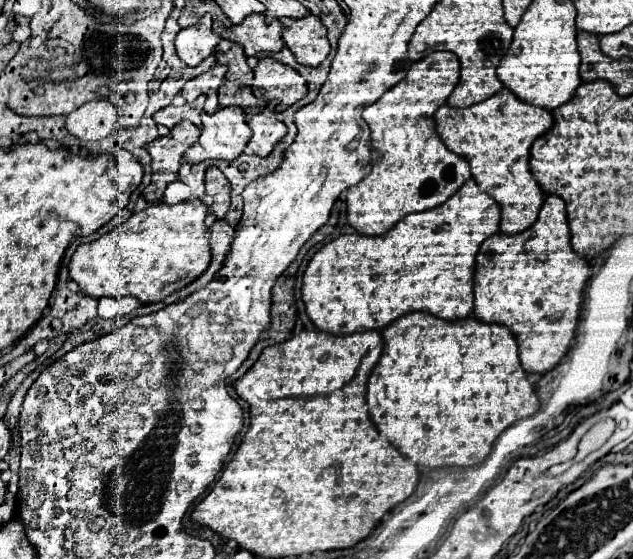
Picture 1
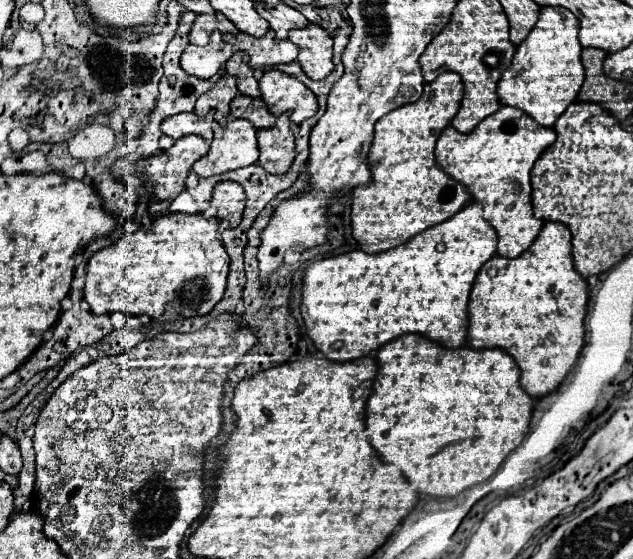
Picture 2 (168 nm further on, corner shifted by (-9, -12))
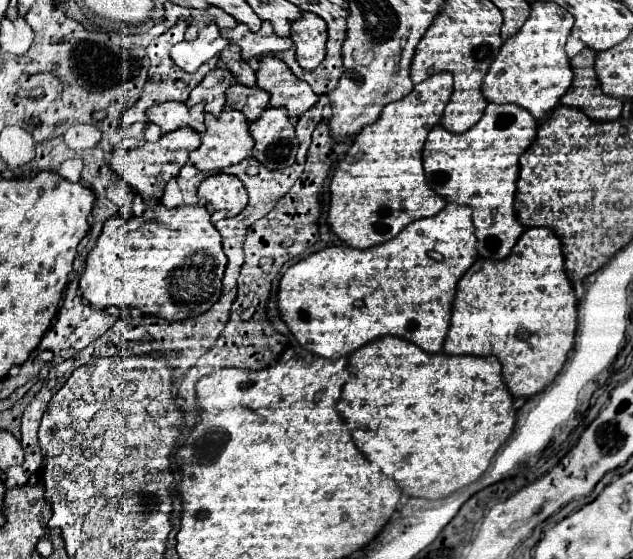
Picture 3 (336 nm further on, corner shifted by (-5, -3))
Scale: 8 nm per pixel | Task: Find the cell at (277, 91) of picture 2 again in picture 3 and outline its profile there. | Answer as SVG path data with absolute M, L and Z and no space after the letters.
M274 55L260 59L256 77L256 85L270 93L270 107L284 107L290 117L300 117L318 101L318 95L312 91L312 87L292 75L288 65Z

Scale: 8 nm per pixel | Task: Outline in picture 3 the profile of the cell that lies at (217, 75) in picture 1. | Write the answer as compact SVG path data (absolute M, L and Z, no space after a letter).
M214 69L210 71L198 85L196 89L192 89L186 105L192 107L196 103L204 103L204 111L212 113L212 115L220 115L220 111L224 109L224 95L226 89L234 83L234 77L228 69Z

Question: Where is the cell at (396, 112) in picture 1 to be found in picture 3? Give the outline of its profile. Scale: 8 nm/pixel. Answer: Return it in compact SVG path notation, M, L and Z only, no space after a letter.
M438 73L428 77L426 81L414 85L412 93L396 103L388 103L378 117L374 125L364 127L352 147L346 151L346 155L338 161L332 183L330 183L330 209L328 209L328 225L332 231L350 247L354 249L368 249L374 245L380 245L388 239L394 239L408 223L424 217L432 217L440 213L446 205L446 201L436 195L424 181L424 169L422 169L422 147L426 143L426 137L434 125L438 125L442 111L452 95L452 75L450 73Z

